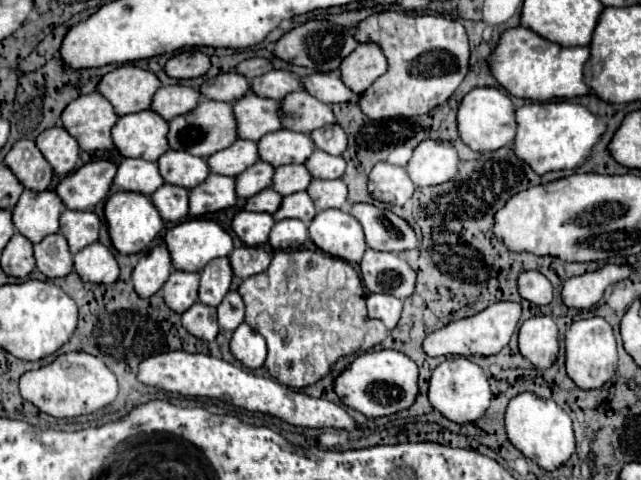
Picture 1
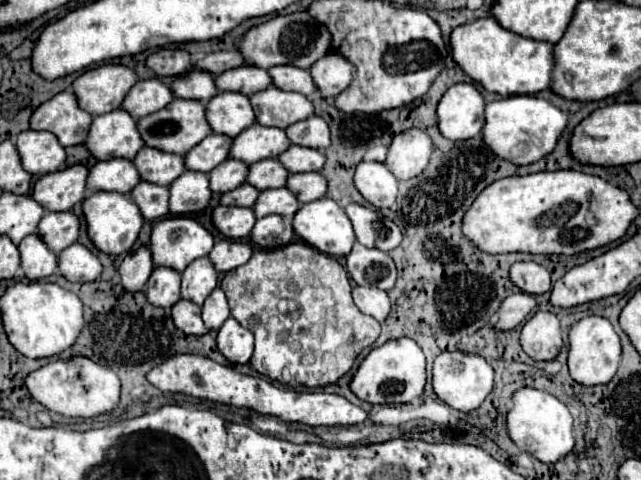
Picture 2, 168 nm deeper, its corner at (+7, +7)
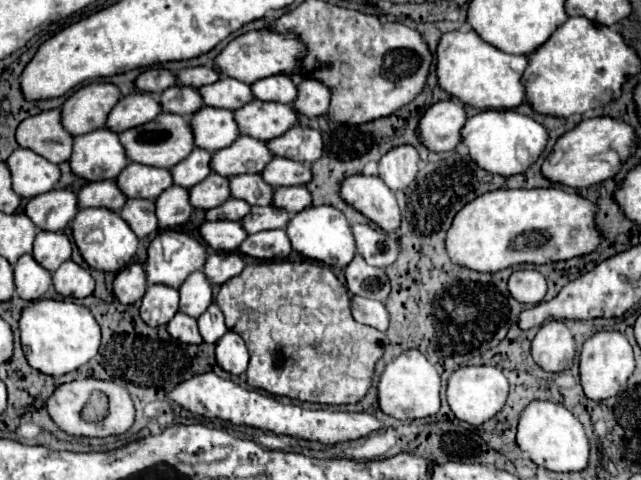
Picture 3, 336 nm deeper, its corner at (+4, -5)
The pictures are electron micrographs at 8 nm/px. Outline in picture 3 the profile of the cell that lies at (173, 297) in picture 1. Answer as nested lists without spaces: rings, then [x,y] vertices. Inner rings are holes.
[[[152,284],[140,306],[140,316],[148,326],[162,326],[168,324],[174,314],[178,312],[178,290],[164,286],[164,284]]]

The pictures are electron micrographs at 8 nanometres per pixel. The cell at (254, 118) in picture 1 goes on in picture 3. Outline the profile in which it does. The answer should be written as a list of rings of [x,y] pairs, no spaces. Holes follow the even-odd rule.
[[[204,106],[192,116],[192,128],[196,128],[196,146],[216,152],[236,142],[240,136],[234,112],[224,108]]]

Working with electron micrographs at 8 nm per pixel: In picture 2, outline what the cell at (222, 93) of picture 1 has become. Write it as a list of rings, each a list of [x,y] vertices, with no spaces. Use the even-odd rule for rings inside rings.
[[[195,68],[191,72],[185,72],[185,74],[177,76],[171,84],[171,92],[173,92],[175,98],[209,102],[217,94],[213,78],[215,78],[213,74]]]

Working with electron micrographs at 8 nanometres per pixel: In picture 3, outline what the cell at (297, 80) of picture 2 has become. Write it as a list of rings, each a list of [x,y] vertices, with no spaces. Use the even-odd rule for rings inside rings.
[[[268,76],[252,84],[252,92],[256,92],[258,100],[292,104],[298,98],[298,88],[288,76]]]

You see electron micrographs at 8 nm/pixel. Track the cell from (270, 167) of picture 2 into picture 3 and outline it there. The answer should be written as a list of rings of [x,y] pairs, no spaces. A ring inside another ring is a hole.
[[[232,176],[232,196],[250,206],[270,206],[274,202],[274,188],[262,176]]]

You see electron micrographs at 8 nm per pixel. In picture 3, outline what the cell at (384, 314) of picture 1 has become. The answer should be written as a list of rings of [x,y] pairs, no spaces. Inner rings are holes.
[[[354,296],[352,298],[352,316],[356,322],[372,326],[380,332],[386,332],[386,328],[388,328],[388,310],[378,300]]]

